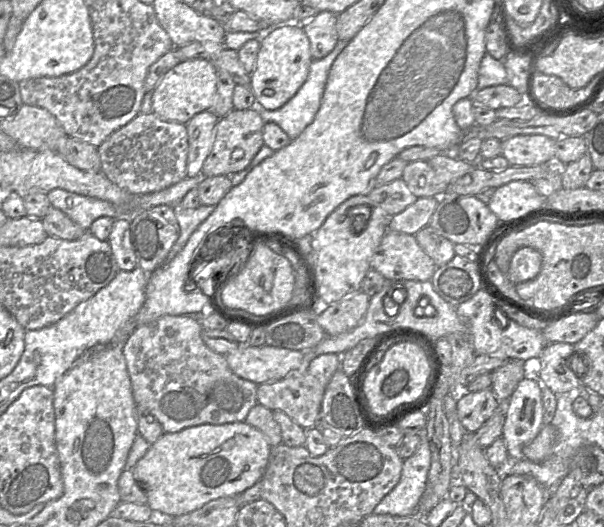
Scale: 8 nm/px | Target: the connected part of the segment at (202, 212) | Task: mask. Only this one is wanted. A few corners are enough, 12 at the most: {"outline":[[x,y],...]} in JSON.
{"outline":[[215,206],[172,208],[179,236],[165,262],[182,250],[190,235],[214,211]]}

